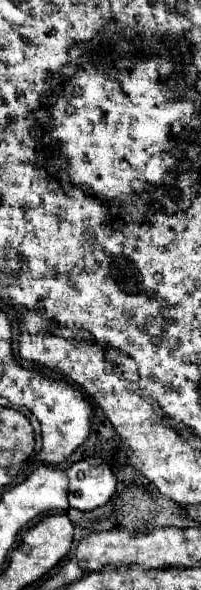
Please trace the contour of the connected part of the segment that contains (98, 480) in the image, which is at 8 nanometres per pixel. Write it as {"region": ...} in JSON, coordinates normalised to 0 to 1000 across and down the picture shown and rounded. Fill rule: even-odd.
{"region":[[[413,776],[343,797],[343,854],[383,864],[473,864],[532,854],[572,831],[582,814],[552,793],[502,776]]]}

